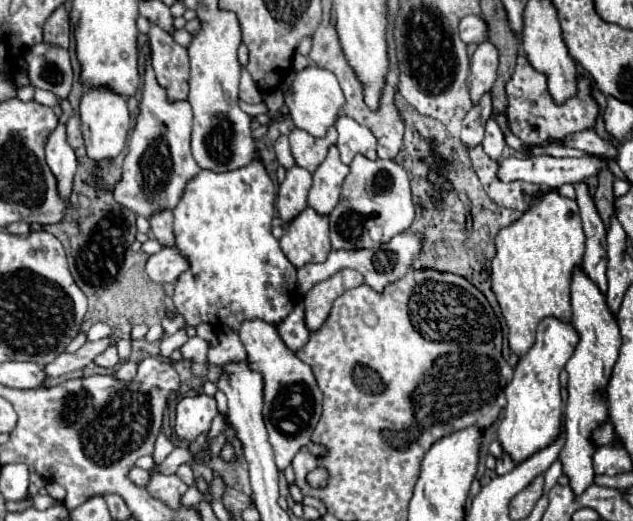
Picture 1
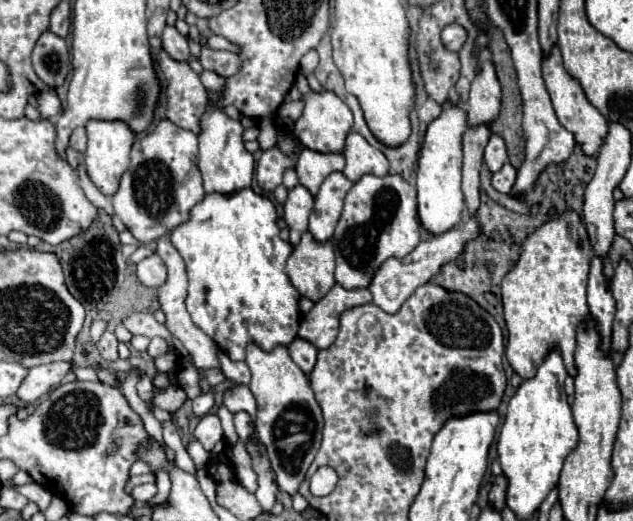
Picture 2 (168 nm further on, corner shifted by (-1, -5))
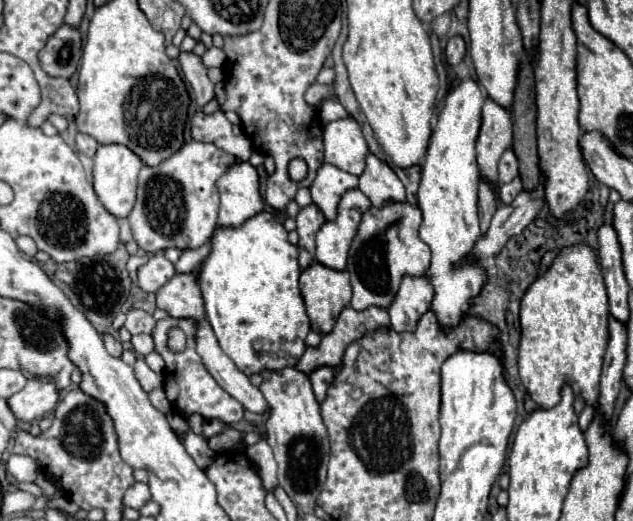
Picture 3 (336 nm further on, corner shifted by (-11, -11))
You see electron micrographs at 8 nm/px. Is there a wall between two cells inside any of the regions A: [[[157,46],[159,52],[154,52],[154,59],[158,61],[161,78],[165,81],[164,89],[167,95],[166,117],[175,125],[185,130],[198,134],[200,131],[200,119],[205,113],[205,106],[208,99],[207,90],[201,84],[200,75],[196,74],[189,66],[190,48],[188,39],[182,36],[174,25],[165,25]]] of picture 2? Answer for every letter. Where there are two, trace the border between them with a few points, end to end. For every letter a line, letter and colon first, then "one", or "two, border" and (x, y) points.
A: two, border (160, 44), (172, 57), (187, 61)

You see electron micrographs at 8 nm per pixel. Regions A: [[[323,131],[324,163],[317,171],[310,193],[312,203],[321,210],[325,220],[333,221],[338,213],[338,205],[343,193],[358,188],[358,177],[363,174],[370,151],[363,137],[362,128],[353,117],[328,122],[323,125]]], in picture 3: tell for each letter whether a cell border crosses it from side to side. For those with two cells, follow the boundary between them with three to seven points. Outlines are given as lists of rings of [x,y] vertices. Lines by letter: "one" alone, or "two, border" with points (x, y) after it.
A: two, border (324, 163), (330, 163), (344, 171), (353, 173), (357, 177)

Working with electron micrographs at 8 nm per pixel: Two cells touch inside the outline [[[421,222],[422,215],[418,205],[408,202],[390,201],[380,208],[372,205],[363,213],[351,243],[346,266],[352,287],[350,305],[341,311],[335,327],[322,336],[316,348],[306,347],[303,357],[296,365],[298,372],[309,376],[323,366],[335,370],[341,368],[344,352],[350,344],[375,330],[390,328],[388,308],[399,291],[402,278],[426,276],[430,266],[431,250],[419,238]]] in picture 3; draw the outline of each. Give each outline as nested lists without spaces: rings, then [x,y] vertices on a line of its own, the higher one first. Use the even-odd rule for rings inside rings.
[[[390,201],[380,208],[372,205],[363,213],[346,266],[352,287],[350,305],[353,309],[361,311],[377,306],[388,310],[404,276],[426,276],[432,255],[427,244],[419,238],[421,222],[418,205],[408,202]]]
[[[349,305],[341,311],[339,319],[335,322],[335,327],[332,328],[331,332],[322,336],[316,348],[306,347],[303,357],[301,357],[299,363],[296,365],[296,370],[309,376],[311,372],[314,372],[317,368],[323,368],[323,366],[328,366],[335,370],[341,368],[341,365],[343,365],[344,352],[346,352],[347,347],[353,342],[360,340],[360,338],[363,338],[363,336],[375,332],[375,330],[380,330],[380,328],[390,328],[388,310],[372,306],[357,311]]]

